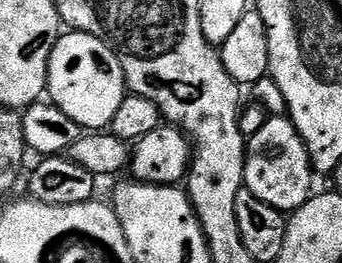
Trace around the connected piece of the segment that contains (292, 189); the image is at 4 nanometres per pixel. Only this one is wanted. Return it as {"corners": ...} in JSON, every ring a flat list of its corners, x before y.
{"corners":[[271,116,263,121,255,130,254,137,249,137,246,145,244,186,252,194,256,194,260,202,268,202,268,206,280,210,283,214,293,214,300,206,308,203,315,191,314,166,304,146,304,138,300,138,296,126,289,118]]}

